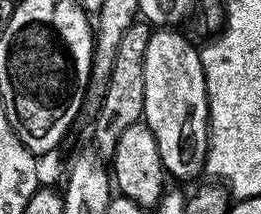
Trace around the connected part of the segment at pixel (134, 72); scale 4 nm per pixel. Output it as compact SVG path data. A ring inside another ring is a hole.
M135 21L120 40L114 59L111 77L103 97L99 100L99 109L94 119L92 147L105 161L114 156L116 143L129 126L137 125L143 118L144 107L144 54L147 51L148 39L152 32L149 22Z

